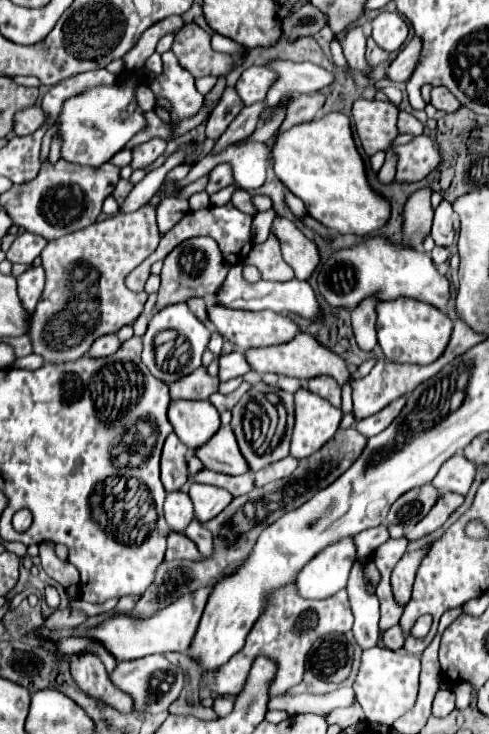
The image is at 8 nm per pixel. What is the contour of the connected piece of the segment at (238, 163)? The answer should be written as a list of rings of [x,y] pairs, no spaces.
[[[241,142],[239,146],[231,144],[229,148],[225,148],[225,152],[209,152],[205,158],[201,158],[201,162],[197,162],[187,178],[178,181],[180,187],[185,187],[191,182],[195,182],[197,178],[209,174],[215,166],[219,164],[229,164],[231,172],[233,172],[233,180],[239,188],[243,190],[257,190],[265,184],[265,176],[267,176],[267,164],[269,164],[269,150],[265,144],[261,142]]]

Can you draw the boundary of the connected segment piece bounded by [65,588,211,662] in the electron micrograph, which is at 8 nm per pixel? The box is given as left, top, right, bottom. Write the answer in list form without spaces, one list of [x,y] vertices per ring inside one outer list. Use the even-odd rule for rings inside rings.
[[[199,588],[191,594],[183,594],[179,596],[173,604],[161,608],[159,612],[155,612],[149,618],[139,618],[133,616],[131,612],[127,614],[113,614],[109,620],[103,620],[101,624],[97,624],[97,628],[91,630],[69,630],[65,636],[79,636],[79,638],[91,638],[97,640],[105,646],[105,650],[117,660],[137,660],[149,654],[167,654],[167,652],[185,652],[185,648],[189,648],[191,640],[193,640],[193,632],[197,632],[197,624],[199,618],[203,614],[203,608],[207,604],[211,590],[209,588]]]

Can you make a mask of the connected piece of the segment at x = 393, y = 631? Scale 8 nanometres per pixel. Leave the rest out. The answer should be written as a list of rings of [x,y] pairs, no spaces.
[[[397,624],[397,626],[393,626],[393,628],[389,628],[389,630],[385,632],[383,640],[385,640],[385,646],[387,646],[387,648],[399,650],[399,648],[403,648],[403,644],[405,644],[405,634],[403,634],[401,626]]]

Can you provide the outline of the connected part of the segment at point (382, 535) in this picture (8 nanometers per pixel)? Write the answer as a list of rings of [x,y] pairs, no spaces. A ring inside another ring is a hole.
[[[379,524],[379,526],[373,526],[373,528],[367,528],[365,532],[359,532],[355,538],[355,544],[357,544],[357,558],[363,560],[367,556],[371,556],[385,540],[389,540],[389,530],[387,530],[387,524]]]

